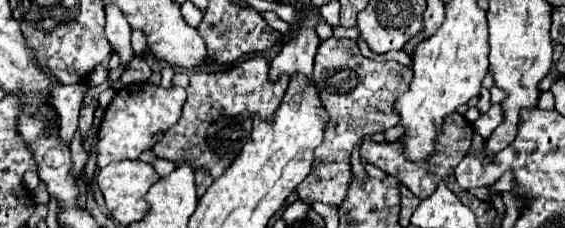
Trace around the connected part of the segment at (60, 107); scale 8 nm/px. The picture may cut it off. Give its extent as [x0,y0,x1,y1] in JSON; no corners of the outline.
[47,84,87,146]

